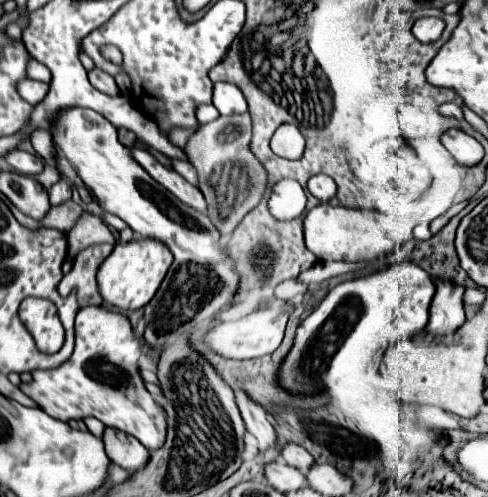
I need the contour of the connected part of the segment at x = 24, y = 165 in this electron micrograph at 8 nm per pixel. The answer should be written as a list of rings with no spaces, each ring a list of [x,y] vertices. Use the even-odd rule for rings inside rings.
[[[18,148],[16,150],[10,150],[4,156],[4,160],[8,162],[8,166],[12,170],[16,170],[20,174],[28,174],[28,176],[38,174],[44,168],[44,162],[36,154],[30,154],[30,152],[24,152],[24,150],[18,150]]]

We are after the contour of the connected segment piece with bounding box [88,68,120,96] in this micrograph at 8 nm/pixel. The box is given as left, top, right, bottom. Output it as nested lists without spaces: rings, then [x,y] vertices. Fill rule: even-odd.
[[[94,68],[92,72],[88,72],[88,78],[90,78],[92,86],[98,88],[100,92],[104,92],[108,96],[118,96],[120,94],[120,90],[118,90],[118,86],[116,86],[116,82],[114,82],[114,78],[110,74]]]

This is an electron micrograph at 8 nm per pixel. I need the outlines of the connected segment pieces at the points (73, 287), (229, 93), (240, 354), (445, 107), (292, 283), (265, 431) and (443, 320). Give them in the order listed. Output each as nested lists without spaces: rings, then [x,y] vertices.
[[[92,244],[80,250],[72,270],[58,284],[58,292],[64,298],[76,294],[80,308],[102,306],[102,298],[96,286],[96,270],[102,264],[102,260],[112,252],[112,248],[112,244]]]
[[[230,82],[214,84],[214,106],[220,114],[242,114],[248,110],[242,92]]]
[[[282,304],[282,306],[270,306],[270,308],[262,308],[254,312],[254,326],[252,328],[252,314],[234,320],[234,322],[220,322],[214,328],[210,328],[202,338],[204,344],[208,348],[212,348],[216,354],[220,354],[222,358],[232,358],[232,360],[246,360],[246,358],[258,358],[258,356],[266,356],[272,354],[282,338],[284,338],[284,328],[288,322],[288,314],[292,312],[292,304]]]
[[[446,102],[446,104],[442,104],[438,110],[440,110],[442,116],[452,116],[452,118],[456,118],[456,120],[462,120],[462,118],[464,118],[462,106],[460,106],[458,102]]]
[[[290,278],[290,280],[282,282],[282,284],[278,284],[278,288],[276,288],[276,296],[286,298],[286,300],[294,298],[294,296],[302,296],[306,292],[308,292],[308,284],[300,282],[298,278]]]
[[[240,392],[236,396],[236,402],[238,402],[240,414],[244,418],[246,430],[258,440],[258,450],[266,452],[266,450],[274,448],[276,446],[276,432],[274,432],[272,424],[268,422],[264,410],[258,404],[254,404],[244,392]]]
[[[436,280],[436,294],[430,304],[430,322],[426,326],[430,336],[450,336],[462,326],[462,322],[466,322],[462,294],[462,286]]]

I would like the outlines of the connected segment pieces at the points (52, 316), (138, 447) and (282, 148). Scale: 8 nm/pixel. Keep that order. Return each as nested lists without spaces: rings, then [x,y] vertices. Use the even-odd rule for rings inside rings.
[[[26,298],[20,304],[20,320],[32,334],[40,352],[54,354],[62,348],[62,322],[50,300]]]
[[[106,428],[102,440],[104,440],[106,454],[110,456],[110,460],[114,464],[122,466],[124,470],[138,472],[150,460],[150,452],[134,436],[130,436],[130,434],[118,432],[114,428]]]
[[[282,124],[274,132],[274,154],[290,160],[298,160],[304,152],[304,136],[292,124]]]

